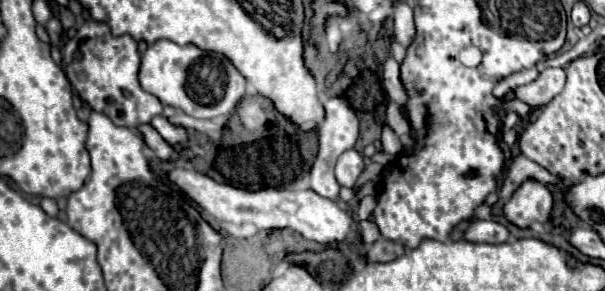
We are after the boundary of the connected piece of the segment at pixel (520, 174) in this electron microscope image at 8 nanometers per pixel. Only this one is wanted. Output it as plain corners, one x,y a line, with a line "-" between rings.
518,154
518,156
514,156
514,158
510,160
510,164
508,164
508,168
506,168
504,176
502,176
500,198
506,202
506,200
512,196
512,192
514,192
526,178
534,178
534,180
538,180
538,182
542,182
542,184
554,184
554,182
558,182
558,178
552,176
548,170
544,170
544,168
538,166
536,162
528,160
526,156

